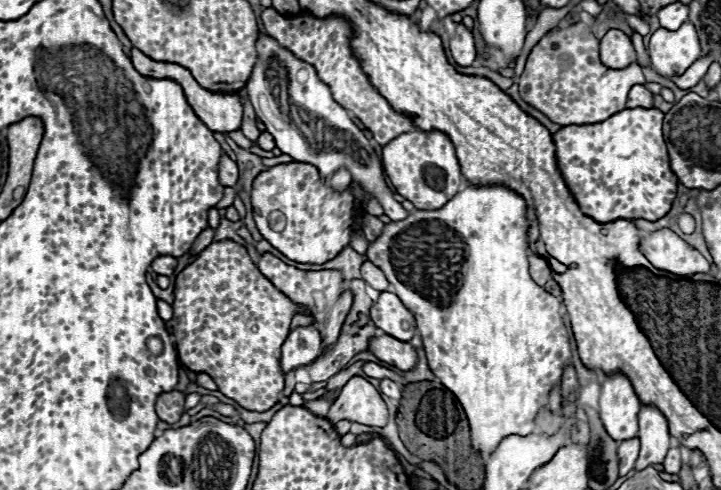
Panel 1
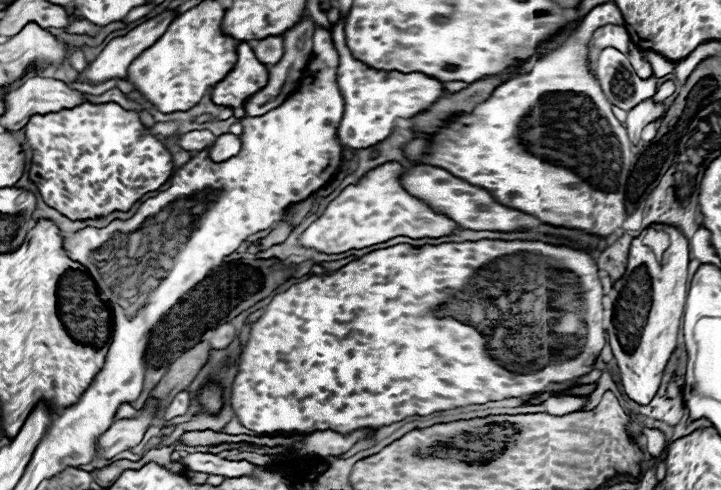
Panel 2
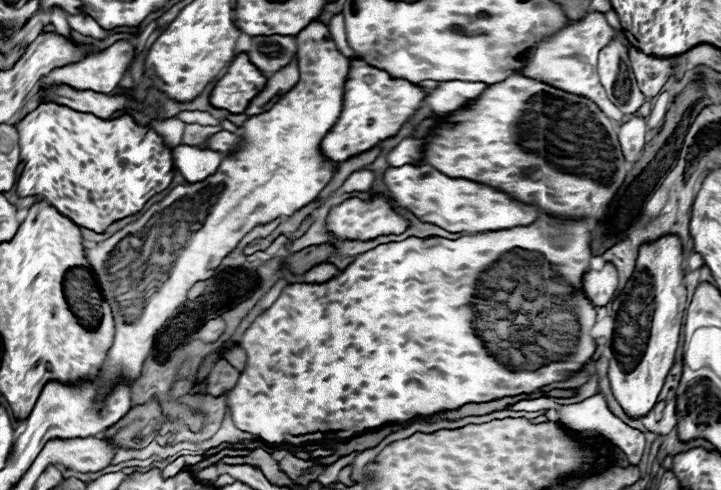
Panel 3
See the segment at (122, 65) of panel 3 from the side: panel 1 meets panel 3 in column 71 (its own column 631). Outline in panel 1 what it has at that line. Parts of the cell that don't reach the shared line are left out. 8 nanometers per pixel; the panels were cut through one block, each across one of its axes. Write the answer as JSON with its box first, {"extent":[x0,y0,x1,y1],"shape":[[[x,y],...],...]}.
{"extent":[518,22,644,126],"shape":[[[578,22],[566,28],[552,28],[550,32],[546,32],[538,44],[530,50],[528,60],[526,60],[526,68],[518,80],[520,86],[520,96],[524,102],[528,102],[530,106],[534,106],[536,110],[540,110],[542,114],[546,114],[554,124],[560,126],[570,126],[570,124],[596,124],[602,122],[606,118],[610,118],[612,114],[620,112],[626,108],[626,100],[628,100],[628,92],[634,84],[644,84],[644,74],[640,70],[640,66],[634,62],[628,68],[622,70],[610,70],[600,62],[600,54],[598,54],[598,40],[592,36],[592,30]]]}

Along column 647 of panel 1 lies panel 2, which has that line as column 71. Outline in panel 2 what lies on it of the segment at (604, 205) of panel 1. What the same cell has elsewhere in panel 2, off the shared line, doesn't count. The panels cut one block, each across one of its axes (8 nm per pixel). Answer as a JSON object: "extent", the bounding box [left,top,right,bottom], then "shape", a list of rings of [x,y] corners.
{"extent":[22,104,174,220],"shape":[[[80,104],[50,114],[34,114],[22,128],[26,142],[32,150],[32,164],[28,170],[30,180],[38,186],[42,200],[68,216],[70,220],[104,218],[112,212],[128,212],[146,192],[160,188],[174,172],[172,156],[164,144],[140,122],[138,112],[108,104]]]}

